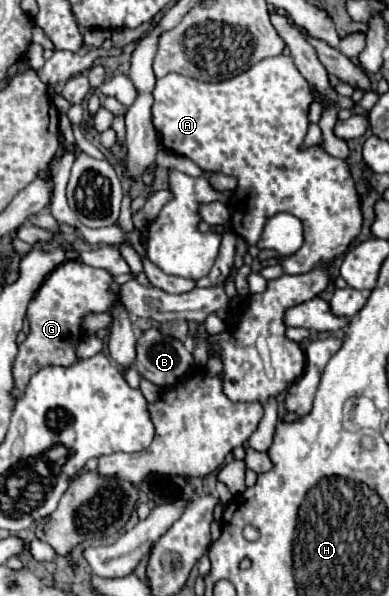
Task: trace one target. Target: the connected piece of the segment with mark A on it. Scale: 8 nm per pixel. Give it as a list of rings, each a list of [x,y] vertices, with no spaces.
[[[277,55],[263,59],[249,71],[221,83],[203,83],[177,73],[169,73],[157,79],[153,97],[153,123],[159,129],[163,145],[167,149],[189,157],[203,171],[235,175],[239,179],[239,185],[233,191],[233,199],[229,199],[227,205],[231,211],[233,231],[241,235],[249,245],[255,245],[259,241],[263,225],[273,213],[285,211],[301,219],[305,227],[303,247],[288,257],[280,256],[274,250],[264,249],[259,253],[260,260],[276,258],[284,273],[299,275],[311,271],[319,263],[333,263],[333,259],[343,255],[351,241],[357,239],[363,215],[347,163],[343,159],[327,155],[319,145],[307,151],[299,151],[299,145],[303,143],[309,129],[307,111],[313,101],[313,93],[303,75],[297,71],[291,57]]]

